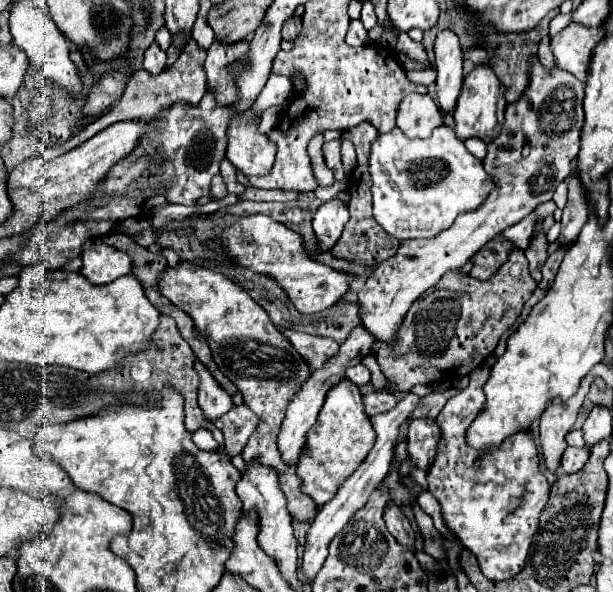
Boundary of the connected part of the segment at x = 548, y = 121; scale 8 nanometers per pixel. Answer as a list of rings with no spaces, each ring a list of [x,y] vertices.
[[[532,56],[532,80],[528,80],[528,92],[506,106],[504,128],[500,136],[488,144],[484,168],[496,184],[488,194],[488,200],[484,200],[480,208],[460,214],[452,228],[440,232],[440,236],[404,240],[398,254],[382,262],[358,292],[362,326],[378,342],[394,344],[396,332],[414,300],[436,286],[444,272],[462,268],[490,238],[520,222],[538,204],[552,200],[556,186],[570,176],[572,162],[580,148],[580,130],[584,122],[582,98],[584,82],[562,72],[562,68],[552,66],[548,70],[538,56]]]

